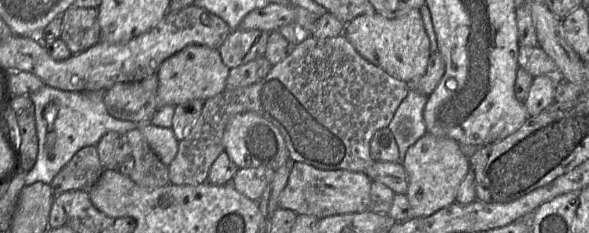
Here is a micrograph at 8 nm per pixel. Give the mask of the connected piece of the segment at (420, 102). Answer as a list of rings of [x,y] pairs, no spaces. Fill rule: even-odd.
[[[410,89],[387,126],[398,146],[399,163],[403,162],[408,148],[427,132],[423,119],[427,99],[428,96]]]

